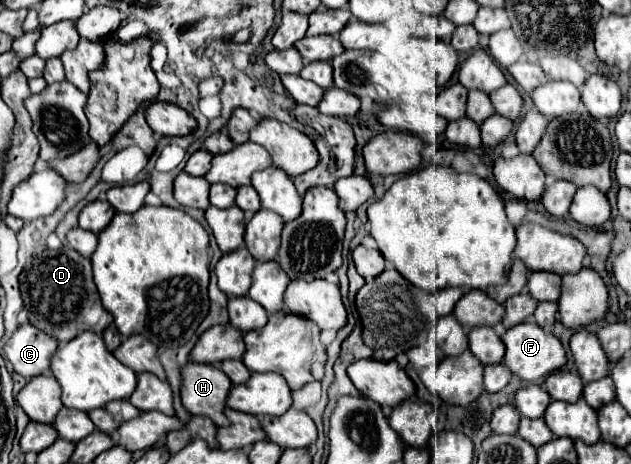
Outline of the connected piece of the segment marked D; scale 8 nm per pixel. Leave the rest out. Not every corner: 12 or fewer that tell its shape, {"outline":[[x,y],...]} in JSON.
{"outline":[[44,249],[20,273],[30,323],[58,341],[102,333],[90,259]]}

